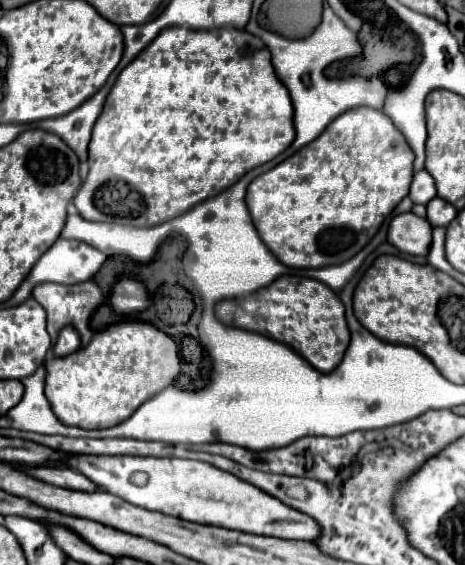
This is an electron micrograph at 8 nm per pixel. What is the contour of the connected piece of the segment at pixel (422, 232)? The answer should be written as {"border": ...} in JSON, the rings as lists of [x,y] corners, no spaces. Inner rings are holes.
{"border":[[[415,213],[395,215],[389,223],[387,241],[401,253],[427,255],[431,245],[431,223]]]}

